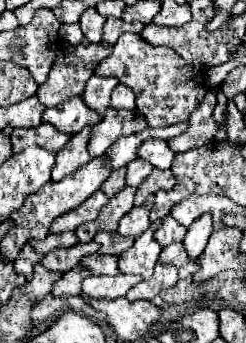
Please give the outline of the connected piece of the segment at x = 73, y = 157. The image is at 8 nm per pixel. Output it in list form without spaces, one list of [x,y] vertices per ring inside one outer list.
[[[83,128],[81,132],[73,134],[71,140],[67,142],[67,146],[57,154],[53,174],[51,174],[53,182],[63,180],[65,176],[71,176],[73,172],[77,172],[79,166],[83,166],[83,164],[87,164],[91,160],[89,152],[87,152],[89,134],[91,134],[91,128]]]

